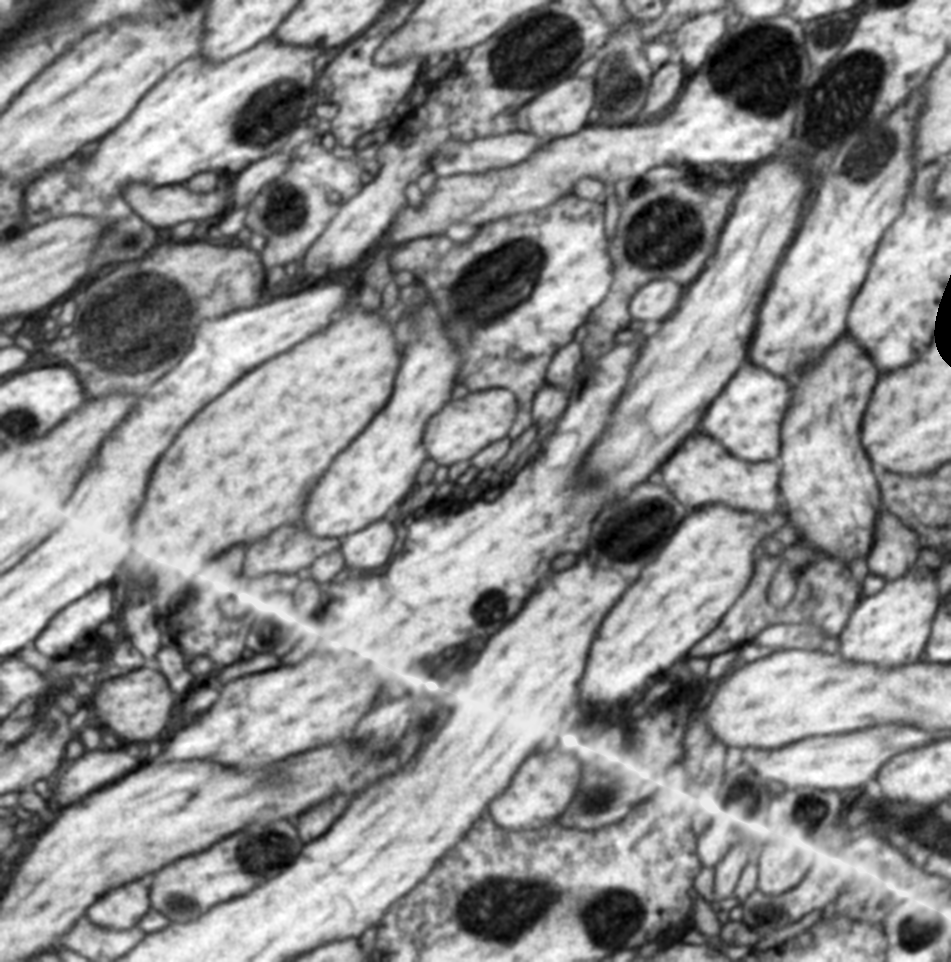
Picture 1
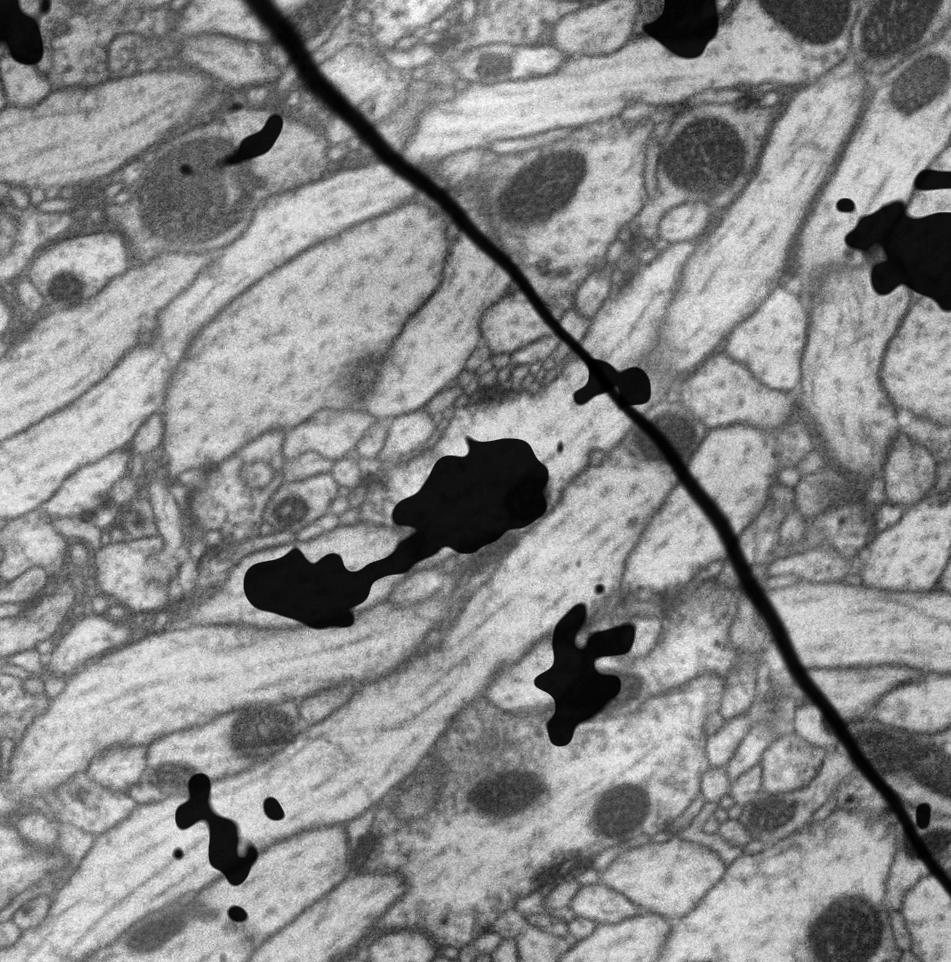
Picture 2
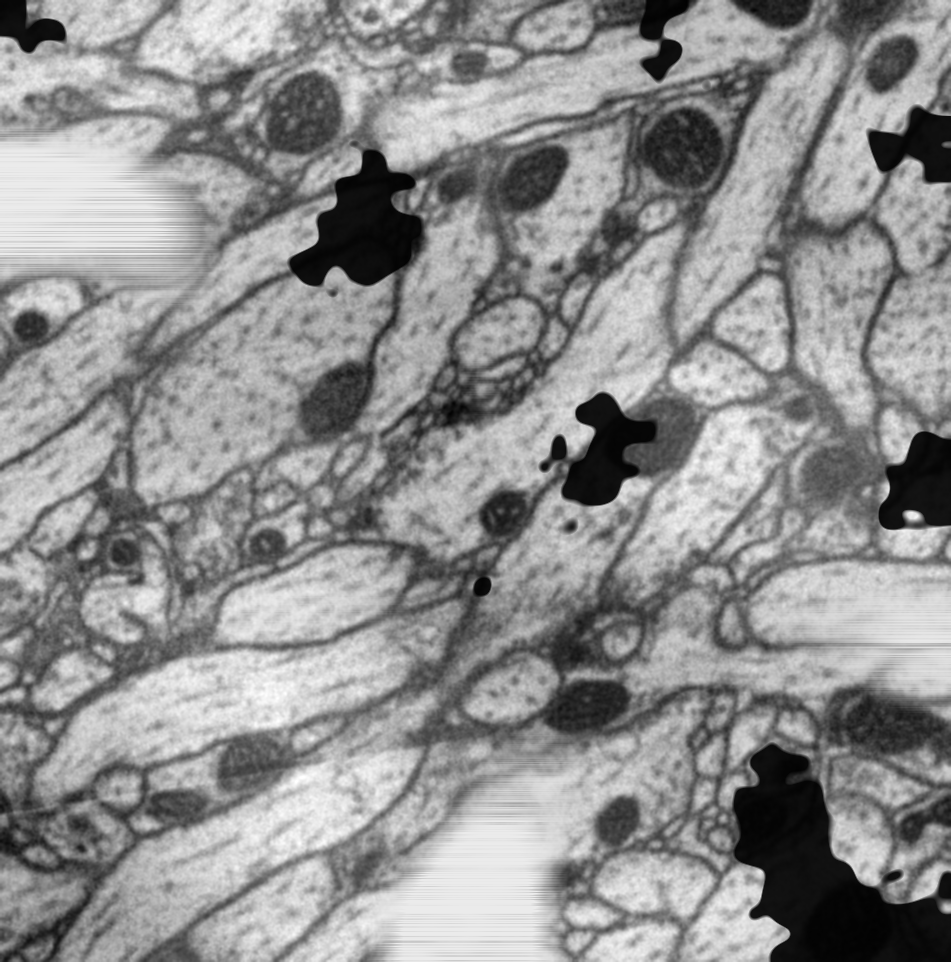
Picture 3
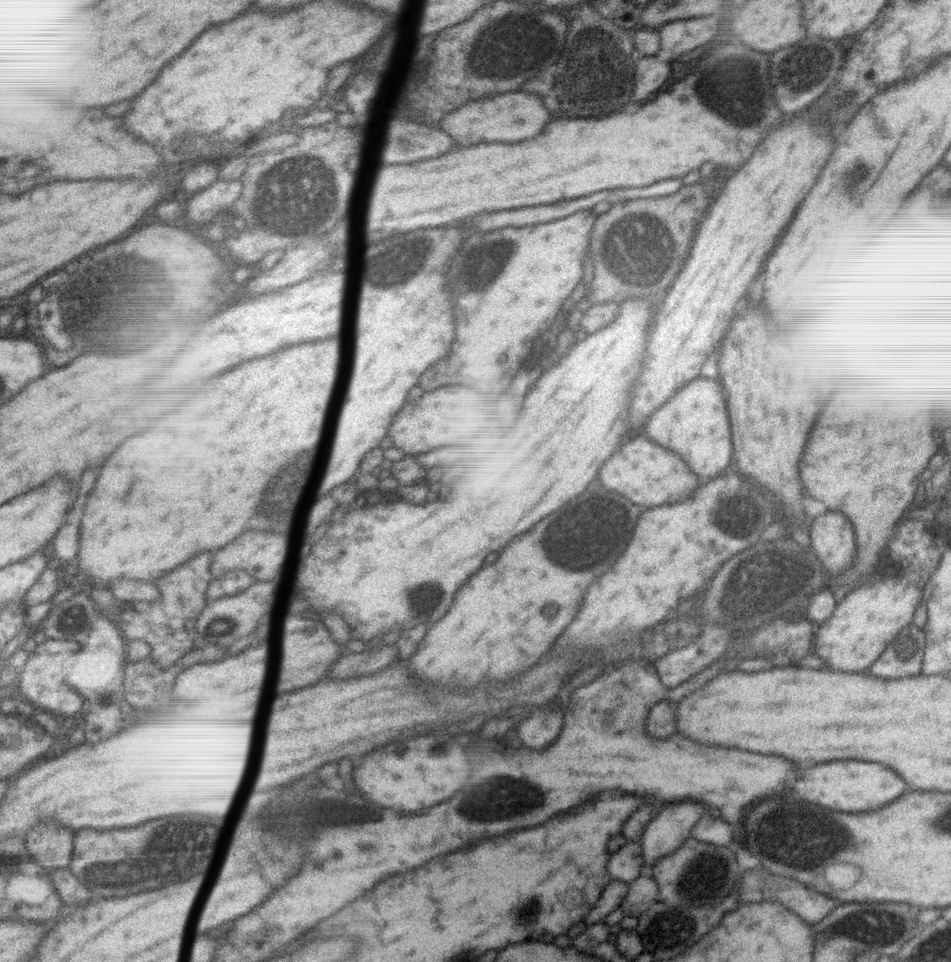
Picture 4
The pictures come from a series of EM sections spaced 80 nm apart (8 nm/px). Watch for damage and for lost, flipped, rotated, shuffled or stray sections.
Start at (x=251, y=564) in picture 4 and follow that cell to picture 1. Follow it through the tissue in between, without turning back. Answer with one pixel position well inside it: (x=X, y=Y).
(x=288, y=549)

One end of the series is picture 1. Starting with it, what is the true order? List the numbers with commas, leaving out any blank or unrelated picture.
1, 2, 3, 4

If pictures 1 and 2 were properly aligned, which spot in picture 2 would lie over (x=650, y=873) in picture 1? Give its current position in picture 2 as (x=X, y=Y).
(x=659, y=765)

